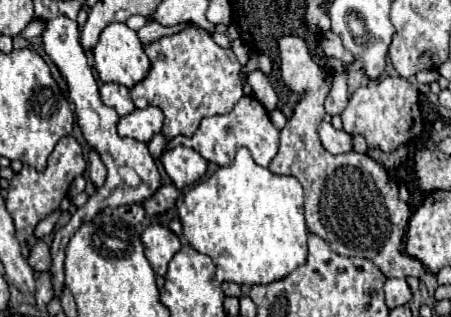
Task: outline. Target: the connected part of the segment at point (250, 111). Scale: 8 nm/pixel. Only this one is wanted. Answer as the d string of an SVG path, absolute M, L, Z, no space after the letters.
M242 96L232 112L228 112L224 116L204 118L200 122L200 128L196 130L196 134L192 138L178 136L167 145L165 151L176 147L176 144L184 144L188 148L194 148L200 156L204 156L208 162L214 162L218 166L232 164L234 152L244 146L252 152L254 162L266 168L278 152L278 130L272 126L272 122L268 118L268 112L264 110L264 106L254 96Z

